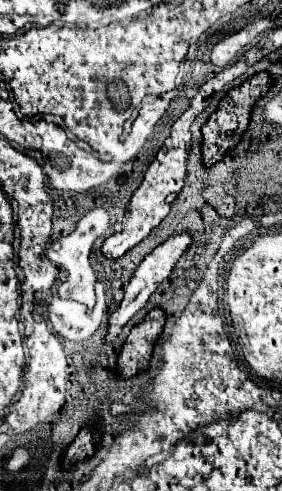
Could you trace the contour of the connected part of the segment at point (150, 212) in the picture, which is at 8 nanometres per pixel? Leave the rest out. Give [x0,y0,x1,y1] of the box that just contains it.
[101,83,211,259]

